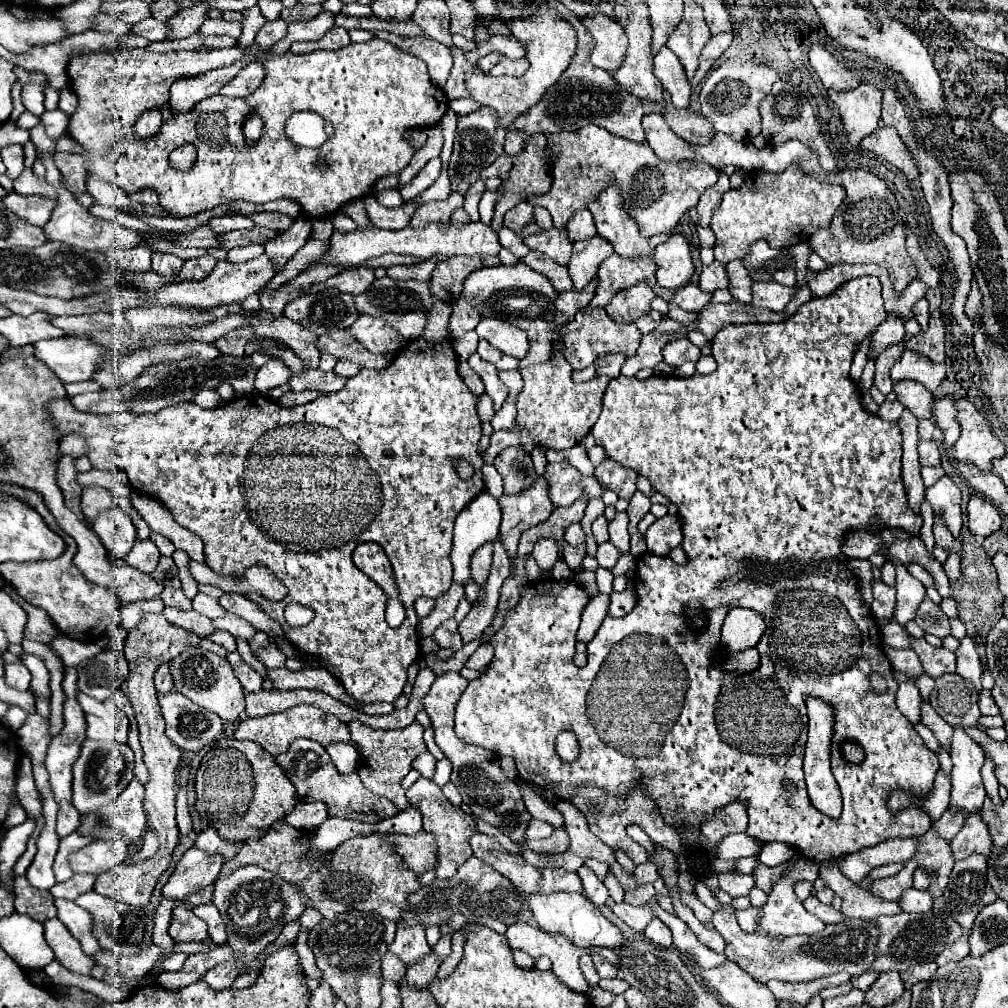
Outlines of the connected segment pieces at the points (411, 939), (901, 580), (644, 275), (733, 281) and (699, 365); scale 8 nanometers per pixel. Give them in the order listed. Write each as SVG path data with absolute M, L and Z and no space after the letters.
M416 925L416 927L398 927L396 939L390 945L390 951L406 967L414 965L424 955L432 953L432 949L430 949L430 945L426 943L426 937L424 937L424 927L420 927L420 925Z
M896 563L896 575L898 575L898 579L896 579L894 618L904 626L915 618L920 601L926 597L926 589L900 563Z
M612 253L608 259L602 261L600 269L598 269L598 287L596 287L596 295L590 301L590 307L606 307L612 297L636 283L646 281L648 277L652 277L656 273L656 265L650 257L646 259L638 259L638 261L628 261L624 257L616 257L616 253Z
M730 261L726 265L726 273L728 273L728 289L732 297L740 303L750 303L752 301L752 293L750 293L752 279L748 277L748 271L744 269L742 261Z
M702 355L696 363L696 372L702 375L708 375L715 371L716 367L717 364L712 355Z

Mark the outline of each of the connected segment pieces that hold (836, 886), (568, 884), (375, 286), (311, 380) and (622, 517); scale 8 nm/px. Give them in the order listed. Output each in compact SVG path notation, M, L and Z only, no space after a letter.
M822 863L820 865L820 877L826 879L828 887L836 891L836 895L842 897L842 915L844 919L866 919L872 921L878 915L896 915L898 903L884 901L880 897L874 897L872 893L866 893L858 889L856 883L846 879L836 863Z
M542 869L542 893L580 893L584 895L582 881L576 873L570 873L566 869Z
M390 277L376 279L366 293L354 297L358 313L382 319L388 327L396 329L406 339L420 337L420 333L424 329L424 321L426 321L426 309L432 307L432 301L434 301L434 295L430 293L428 283L420 283L420 281L392 281Z
M304 369L304 373L300 375L292 375L290 379L290 387L292 391L320 391L320 393L332 393L332 391L340 391L344 387L346 379L330 373L322 373L320 369Z
M618 513L610 525L610 543L620 551L620 555L626 555L630 551L630 535L628 535L628 515Z

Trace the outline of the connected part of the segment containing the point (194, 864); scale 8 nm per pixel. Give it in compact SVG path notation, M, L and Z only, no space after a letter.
M196 847L188 849L182 859L176 863L174 873L162 887L162 895L176 901L186 901L190 893L212 885L224 865L222 857L208 855Z

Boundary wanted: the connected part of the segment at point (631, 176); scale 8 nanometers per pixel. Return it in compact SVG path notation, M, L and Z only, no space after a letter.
M586 125L574 133L546 135L548 147L556 155L552 169L552 189L544 195L526 195L530 205L546 207L554 219L556 229L566 229L568 221L578 209L586 209L610 185L618 185L624 197L626 213L638 223L640 235L650 239L660 233L670 233L680 217L696 205L706 187L718 181L718 171L708 163L660 161L648 143L634 143L610 135L606 129Z

